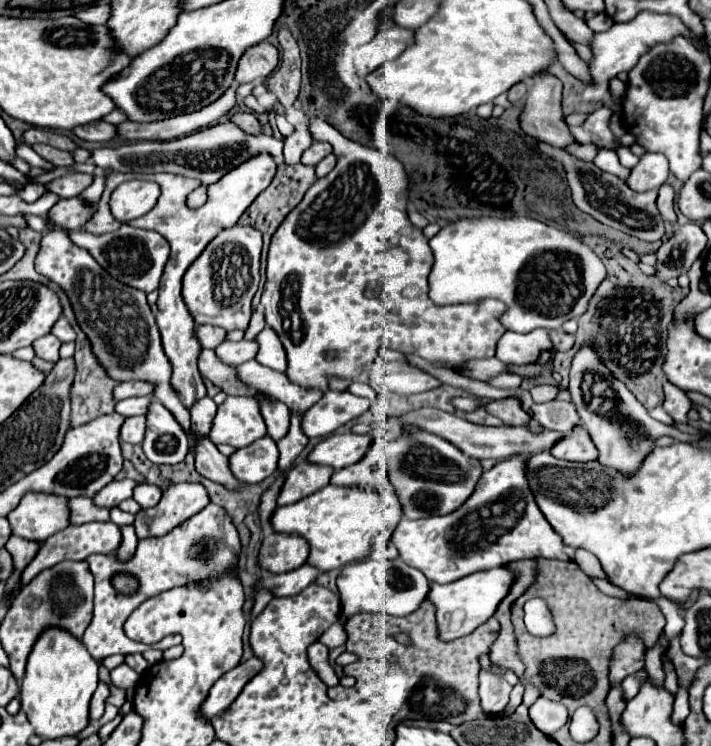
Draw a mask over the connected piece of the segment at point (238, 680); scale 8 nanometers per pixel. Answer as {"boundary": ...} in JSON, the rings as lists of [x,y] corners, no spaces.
{"boundary":[[[251,657],[245,663],[239,663],[235,669],[231,669],[229,673],[225,673],[209,691],[209,697],[205,699],[201,713],[211,719],[217,713],[225,711],[235,697],[241,693],[241,689],[263,669],[263,661],[259,657]]]}

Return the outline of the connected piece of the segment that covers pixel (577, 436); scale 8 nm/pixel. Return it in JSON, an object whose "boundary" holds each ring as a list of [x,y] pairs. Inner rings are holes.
{"boundary":[[[577,425],[567,433],[563,439],[559,439],[553,449],[553,457],[557,459],[569,459],[569,461],[593,461],[597,459],[597,449],[589,437],[589,433]]]}

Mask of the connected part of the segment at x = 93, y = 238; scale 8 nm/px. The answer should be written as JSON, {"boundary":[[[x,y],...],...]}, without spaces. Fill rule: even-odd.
{"boundary":[[[123,225],[121,229],[113,233],[103,233],[103,235],[93,235],[89,231],[71,231],[69,233],[71,241],[77,243],[79,247],[87,249],[91,257],[115,279],[129,287],[137,287],[145,293],[151,293],[159,287],[161,281],[161,271],[169,259],[169,243],[163,235],[157,231],[147,231],[147,229],[135,229],[129,225]]]}

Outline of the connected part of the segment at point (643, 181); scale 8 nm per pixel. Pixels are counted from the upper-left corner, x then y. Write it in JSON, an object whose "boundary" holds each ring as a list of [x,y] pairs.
{"boundary":[[[645,153],[641,157],[641,161],[633,167],[627,183],[633,191],[651,191],[651,189],[659,189],[669,175],[669,165],[665,161],[665,157],[661,157],[661,153]]]}

